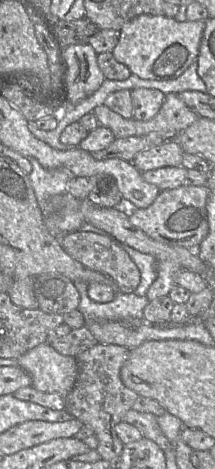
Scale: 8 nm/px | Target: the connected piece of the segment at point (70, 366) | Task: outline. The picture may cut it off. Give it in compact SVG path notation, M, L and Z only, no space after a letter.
M45 342L20 356L17 364L30 375L33 388L57 393L64 399L71 392L78 375L75 357L61 355Z

